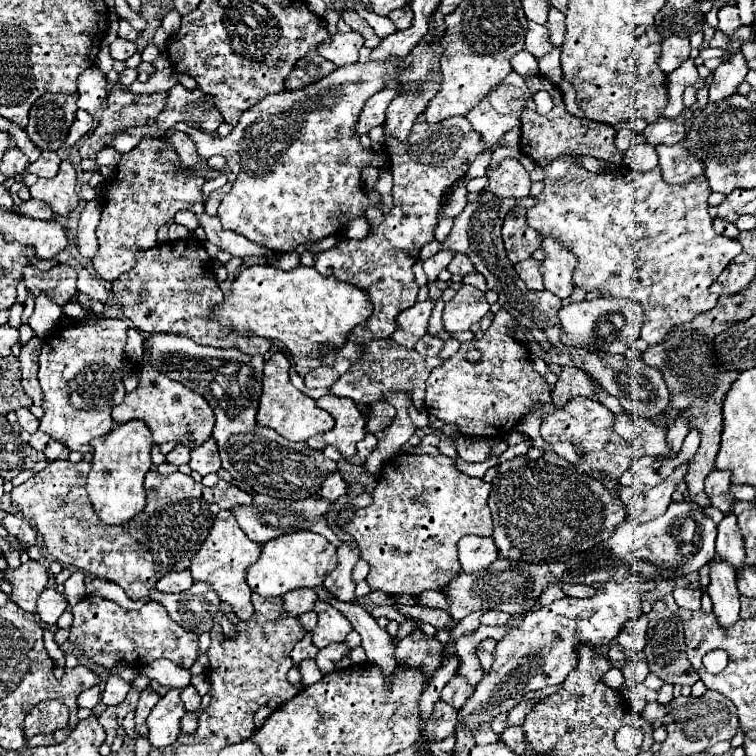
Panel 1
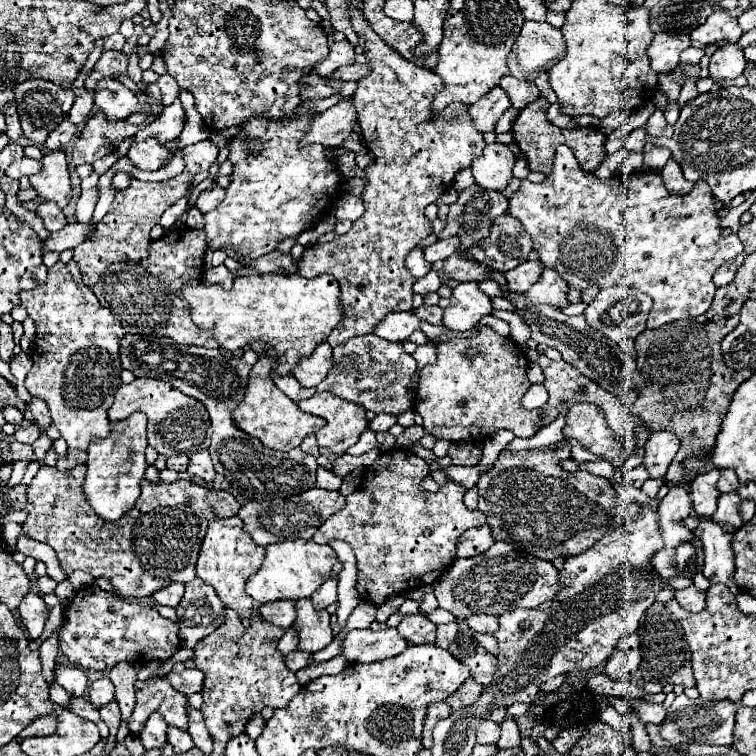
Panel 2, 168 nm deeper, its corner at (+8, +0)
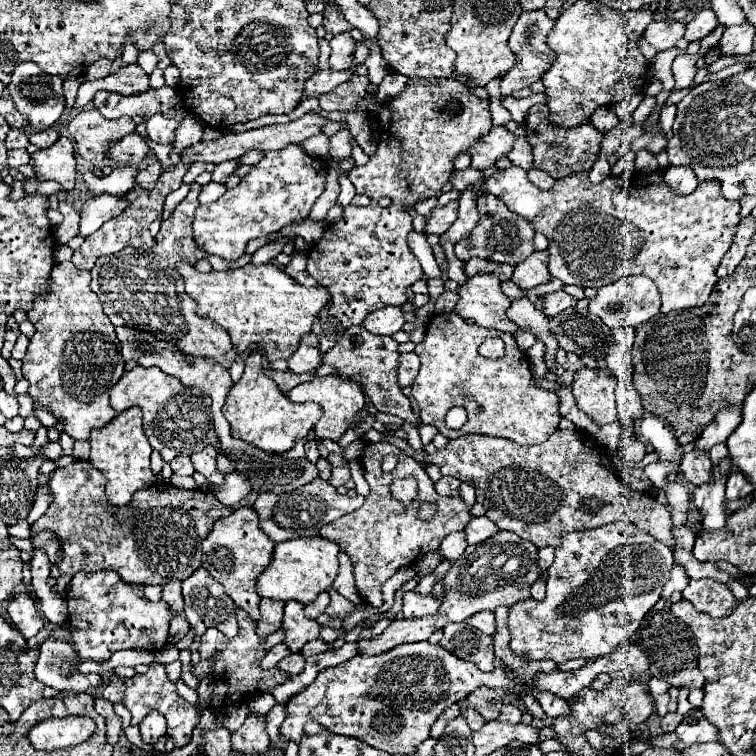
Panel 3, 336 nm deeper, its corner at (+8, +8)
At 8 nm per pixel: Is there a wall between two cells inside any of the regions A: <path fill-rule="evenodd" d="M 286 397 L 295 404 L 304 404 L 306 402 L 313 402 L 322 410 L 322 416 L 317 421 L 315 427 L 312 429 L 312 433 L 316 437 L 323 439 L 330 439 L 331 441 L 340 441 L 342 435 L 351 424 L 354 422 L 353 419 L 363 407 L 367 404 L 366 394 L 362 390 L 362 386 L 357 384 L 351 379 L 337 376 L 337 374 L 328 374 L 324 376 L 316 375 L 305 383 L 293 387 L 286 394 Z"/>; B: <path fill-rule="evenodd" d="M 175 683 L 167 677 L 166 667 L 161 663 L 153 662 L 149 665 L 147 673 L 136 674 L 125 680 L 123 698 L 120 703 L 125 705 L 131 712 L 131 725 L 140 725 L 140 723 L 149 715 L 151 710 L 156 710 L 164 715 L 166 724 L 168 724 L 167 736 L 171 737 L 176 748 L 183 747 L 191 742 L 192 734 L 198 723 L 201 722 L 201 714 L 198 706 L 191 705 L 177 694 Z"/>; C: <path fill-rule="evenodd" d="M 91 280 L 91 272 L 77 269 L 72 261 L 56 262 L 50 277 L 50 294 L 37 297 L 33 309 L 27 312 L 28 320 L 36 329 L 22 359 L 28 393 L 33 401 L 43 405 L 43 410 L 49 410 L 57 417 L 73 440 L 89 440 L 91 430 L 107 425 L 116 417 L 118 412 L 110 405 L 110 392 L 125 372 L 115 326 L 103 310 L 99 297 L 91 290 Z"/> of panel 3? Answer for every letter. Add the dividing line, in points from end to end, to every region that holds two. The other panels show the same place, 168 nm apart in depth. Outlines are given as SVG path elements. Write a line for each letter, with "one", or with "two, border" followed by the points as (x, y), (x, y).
A: one
B: one
C: one

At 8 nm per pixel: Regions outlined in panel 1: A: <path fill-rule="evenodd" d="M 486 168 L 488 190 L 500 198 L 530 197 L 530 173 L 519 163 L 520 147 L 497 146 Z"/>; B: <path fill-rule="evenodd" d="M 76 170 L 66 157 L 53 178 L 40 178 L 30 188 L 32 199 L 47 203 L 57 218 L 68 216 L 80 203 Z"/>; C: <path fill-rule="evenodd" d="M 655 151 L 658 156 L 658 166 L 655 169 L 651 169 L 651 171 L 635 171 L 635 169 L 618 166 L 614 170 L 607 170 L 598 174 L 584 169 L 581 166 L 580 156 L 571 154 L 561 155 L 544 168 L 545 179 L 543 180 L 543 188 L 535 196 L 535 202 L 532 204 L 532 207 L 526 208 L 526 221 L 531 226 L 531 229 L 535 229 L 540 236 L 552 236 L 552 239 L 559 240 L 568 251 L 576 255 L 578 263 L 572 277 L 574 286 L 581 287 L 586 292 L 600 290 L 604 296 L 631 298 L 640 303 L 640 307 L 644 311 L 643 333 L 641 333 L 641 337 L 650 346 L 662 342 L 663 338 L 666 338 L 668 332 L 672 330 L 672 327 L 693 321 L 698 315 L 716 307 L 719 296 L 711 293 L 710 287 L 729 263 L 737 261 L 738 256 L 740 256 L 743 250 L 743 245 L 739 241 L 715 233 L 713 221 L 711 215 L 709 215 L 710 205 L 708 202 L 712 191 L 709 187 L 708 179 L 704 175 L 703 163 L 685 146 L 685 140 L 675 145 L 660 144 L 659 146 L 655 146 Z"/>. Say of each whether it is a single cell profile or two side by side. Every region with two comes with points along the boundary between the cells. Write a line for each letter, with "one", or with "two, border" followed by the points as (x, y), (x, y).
A: two, border (517, 159), (515, 157), (503, 158), (493, 168), (486, 168)
B: one
C: two, border (658, 166), (661, 175), (670, 184), (683, 185), (703, 174)

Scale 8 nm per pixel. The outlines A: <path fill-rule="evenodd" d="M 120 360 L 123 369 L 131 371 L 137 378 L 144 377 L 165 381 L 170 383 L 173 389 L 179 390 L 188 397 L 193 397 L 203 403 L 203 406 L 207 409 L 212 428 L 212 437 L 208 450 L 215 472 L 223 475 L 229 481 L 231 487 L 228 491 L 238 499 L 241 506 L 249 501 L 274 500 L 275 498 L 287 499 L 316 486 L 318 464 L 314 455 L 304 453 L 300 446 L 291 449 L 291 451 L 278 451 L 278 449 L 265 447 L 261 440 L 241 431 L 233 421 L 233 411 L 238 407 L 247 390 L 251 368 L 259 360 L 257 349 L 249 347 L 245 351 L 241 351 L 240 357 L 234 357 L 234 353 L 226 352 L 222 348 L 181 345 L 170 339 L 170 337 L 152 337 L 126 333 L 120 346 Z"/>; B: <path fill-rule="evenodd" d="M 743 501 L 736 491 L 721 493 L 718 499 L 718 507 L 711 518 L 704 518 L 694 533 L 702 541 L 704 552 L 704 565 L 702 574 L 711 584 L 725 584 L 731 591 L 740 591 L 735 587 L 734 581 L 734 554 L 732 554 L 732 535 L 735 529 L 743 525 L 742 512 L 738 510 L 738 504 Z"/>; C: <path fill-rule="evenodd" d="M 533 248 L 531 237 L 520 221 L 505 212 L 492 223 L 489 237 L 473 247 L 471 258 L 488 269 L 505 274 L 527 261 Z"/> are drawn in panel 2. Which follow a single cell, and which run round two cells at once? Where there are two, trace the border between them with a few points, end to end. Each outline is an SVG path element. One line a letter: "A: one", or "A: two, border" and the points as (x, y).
A: one
B: two, border (711, 518), (725, 532), (734, 529)
C: one

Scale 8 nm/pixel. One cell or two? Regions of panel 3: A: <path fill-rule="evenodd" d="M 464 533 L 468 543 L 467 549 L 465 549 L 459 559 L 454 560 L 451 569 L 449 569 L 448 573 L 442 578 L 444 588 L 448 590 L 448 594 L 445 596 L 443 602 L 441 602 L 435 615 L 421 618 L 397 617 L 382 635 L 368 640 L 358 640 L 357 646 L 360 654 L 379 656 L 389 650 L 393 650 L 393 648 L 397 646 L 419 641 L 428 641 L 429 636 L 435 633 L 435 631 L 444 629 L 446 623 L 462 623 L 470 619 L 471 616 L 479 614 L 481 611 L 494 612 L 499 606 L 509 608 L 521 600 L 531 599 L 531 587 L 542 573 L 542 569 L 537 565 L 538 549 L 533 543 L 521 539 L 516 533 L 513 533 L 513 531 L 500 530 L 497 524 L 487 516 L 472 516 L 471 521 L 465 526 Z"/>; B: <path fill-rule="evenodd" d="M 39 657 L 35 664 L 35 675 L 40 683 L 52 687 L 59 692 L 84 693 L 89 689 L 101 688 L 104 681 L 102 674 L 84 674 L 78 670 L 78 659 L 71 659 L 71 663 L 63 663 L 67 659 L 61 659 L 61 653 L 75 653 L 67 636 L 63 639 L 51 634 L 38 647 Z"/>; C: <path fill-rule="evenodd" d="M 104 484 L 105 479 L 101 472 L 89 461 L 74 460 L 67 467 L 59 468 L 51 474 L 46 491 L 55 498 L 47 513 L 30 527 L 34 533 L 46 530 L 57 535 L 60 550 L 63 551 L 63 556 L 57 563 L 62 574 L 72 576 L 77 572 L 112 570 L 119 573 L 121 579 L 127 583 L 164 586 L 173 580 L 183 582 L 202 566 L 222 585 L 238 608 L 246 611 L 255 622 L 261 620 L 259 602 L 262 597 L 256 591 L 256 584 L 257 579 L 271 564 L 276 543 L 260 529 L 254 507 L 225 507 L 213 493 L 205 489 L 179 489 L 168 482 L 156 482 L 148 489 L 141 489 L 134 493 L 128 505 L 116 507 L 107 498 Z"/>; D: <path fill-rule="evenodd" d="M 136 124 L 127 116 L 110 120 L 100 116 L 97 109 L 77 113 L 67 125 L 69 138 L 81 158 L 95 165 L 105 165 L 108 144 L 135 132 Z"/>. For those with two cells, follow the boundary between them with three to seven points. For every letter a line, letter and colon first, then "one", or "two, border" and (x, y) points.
A: two, border (499, 530), (477, 544), (468, 545)
B: one
C: two, border (234, 508), (213, 525), (202, 541), (202, 565)
D: one

